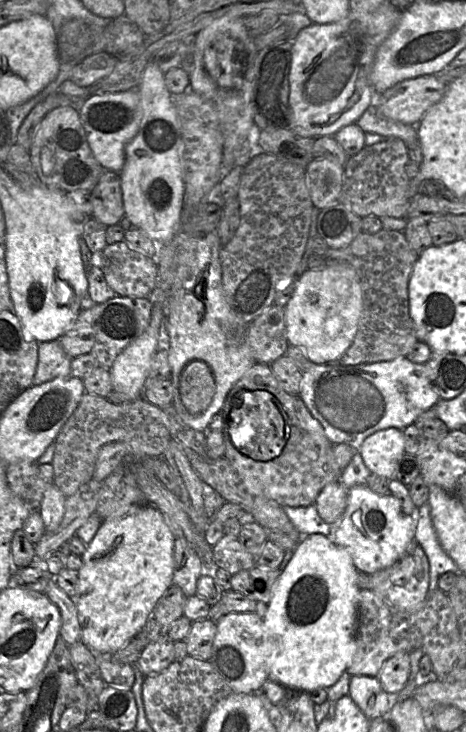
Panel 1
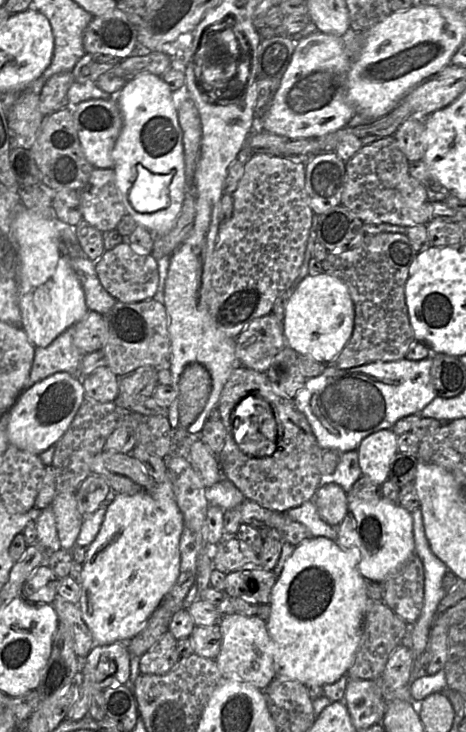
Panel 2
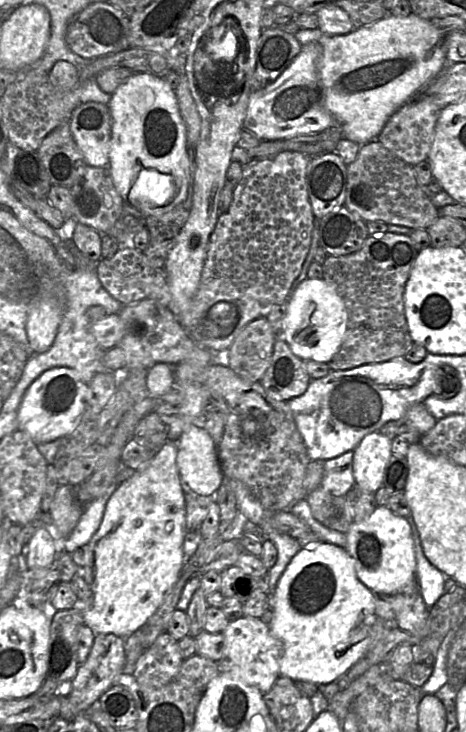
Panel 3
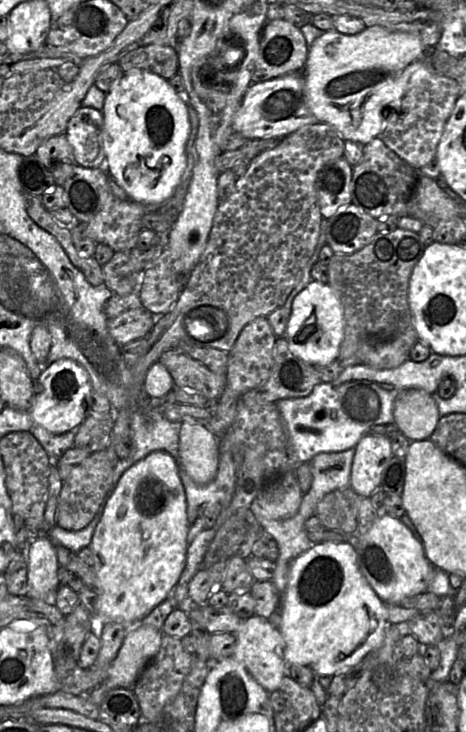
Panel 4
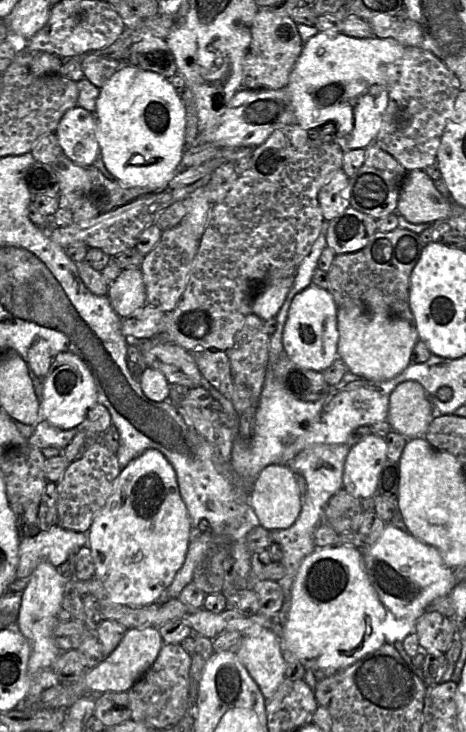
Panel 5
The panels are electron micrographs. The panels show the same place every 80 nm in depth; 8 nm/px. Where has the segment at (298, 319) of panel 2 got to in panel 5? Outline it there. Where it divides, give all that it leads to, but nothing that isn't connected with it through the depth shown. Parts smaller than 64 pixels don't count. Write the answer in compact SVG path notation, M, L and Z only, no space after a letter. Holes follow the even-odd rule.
M314 284L295 295L282 336L284 351L295 364L305 369L322 372L338 357L337 309L332 294Z

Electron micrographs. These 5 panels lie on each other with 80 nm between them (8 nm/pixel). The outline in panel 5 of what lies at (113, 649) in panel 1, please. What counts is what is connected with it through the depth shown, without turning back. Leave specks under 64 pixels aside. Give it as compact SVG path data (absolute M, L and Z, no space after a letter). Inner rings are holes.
M147 449L141 455L133 459L120 472L113 484L113 489L100 512L95 517L88 531L88 547L95 565L95 577L103 584L109 598L114 603L131 607L141 607L156 602L163 591L172 583L178 570L182 567L188 545L190 543L191 522L185 503L180 495L176 472L167 458L156 449Z

